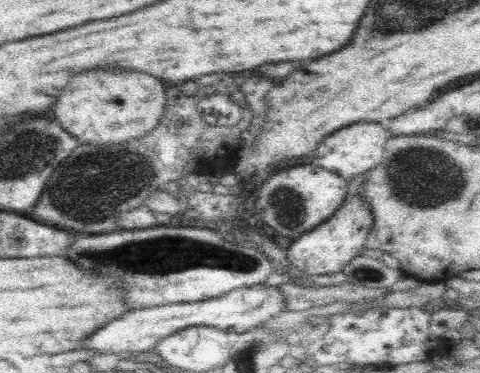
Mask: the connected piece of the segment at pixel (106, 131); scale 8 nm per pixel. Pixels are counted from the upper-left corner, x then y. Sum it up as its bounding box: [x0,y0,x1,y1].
[54,68,168,144]

